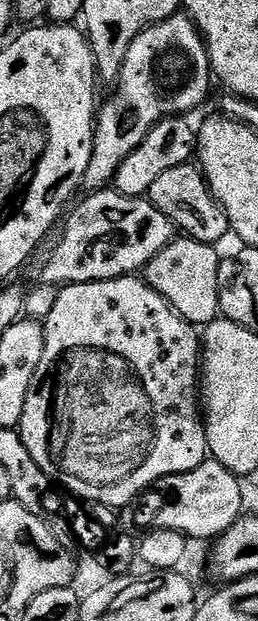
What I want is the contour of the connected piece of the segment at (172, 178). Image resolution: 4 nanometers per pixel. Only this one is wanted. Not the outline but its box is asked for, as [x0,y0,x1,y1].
[146,164,229,244]

